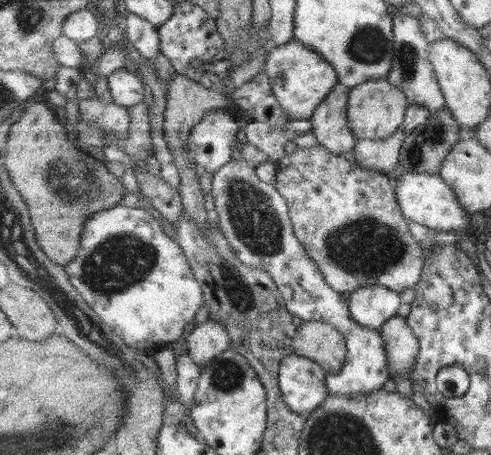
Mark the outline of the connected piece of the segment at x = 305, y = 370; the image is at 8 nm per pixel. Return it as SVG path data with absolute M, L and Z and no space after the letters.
M290 354L280 366L280 388L285 402L297 414L312 413L329 396L324 367L304 355Z

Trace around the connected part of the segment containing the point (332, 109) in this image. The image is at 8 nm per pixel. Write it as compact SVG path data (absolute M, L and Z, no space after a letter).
M344 84L334 87L311 118L312 133L326 150L342 155L353 152L357 138L348 118L348 102L352 89Z

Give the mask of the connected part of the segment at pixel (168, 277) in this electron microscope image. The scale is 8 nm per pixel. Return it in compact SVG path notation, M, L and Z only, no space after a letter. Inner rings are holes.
M116 206L111 209L103 209L93 216L90 216L84 225L84 232L82 232L81 249L79 253L67 266L65 266L73 286L77 287L77 290L84 296L84 299L93 307L94 311L118 334L129 346L138 350L148 353L149 356L153 356L158 349L159 343L171 343L174 344L177 338L183 336L185 332L185 326L198 315L198 310L204 306L204 290L201 283L197 280L197 277L192 271L192 267L189 264L187 258L181 250L179 243L175 242L173 238L169 238L162 229L161 223L159 223L153 216L147 212L144 208L130 208L129 206Z

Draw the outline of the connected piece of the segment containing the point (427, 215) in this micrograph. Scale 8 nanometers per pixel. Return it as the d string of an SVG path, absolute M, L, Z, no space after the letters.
M405 172L398 176L395 182L398 201L408 220L423 224L438 231L451 232L465 230L471 224L469 212L461 206L460 200L447 182L440 176Z

